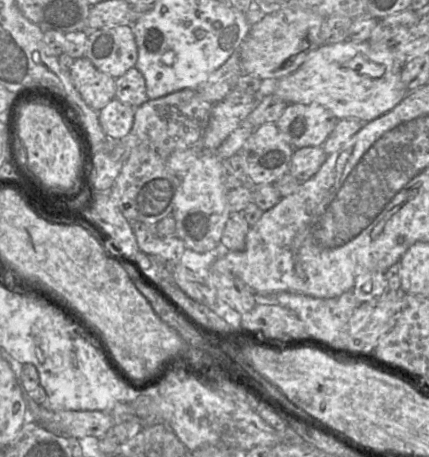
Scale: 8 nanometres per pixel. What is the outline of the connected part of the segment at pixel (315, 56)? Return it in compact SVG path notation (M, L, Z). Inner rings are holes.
M369 41L323 44L311 51L305 61L293 73L271 84L271 92L287 104L317 103L330 110L339 120L357 118L370 122L387 113L408 94L401 79L402 64L396 59L394 50L374 50Z

